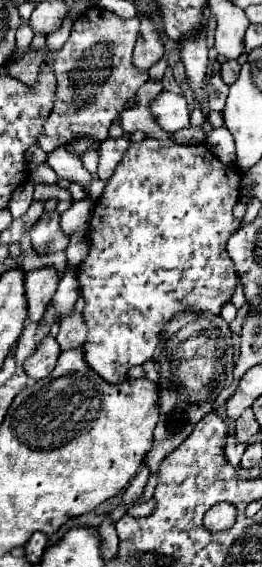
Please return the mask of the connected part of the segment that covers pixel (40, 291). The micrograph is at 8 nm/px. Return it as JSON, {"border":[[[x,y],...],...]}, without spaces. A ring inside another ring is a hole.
{"border":[[[54,266],[30,270],[26,274],[26,298],[28,298],[28,320],[40,322],[52,296],[58,288],[62,274]]]}

